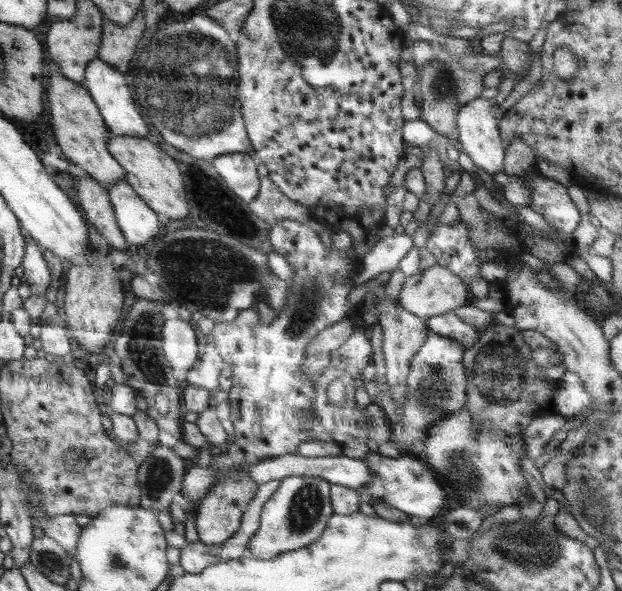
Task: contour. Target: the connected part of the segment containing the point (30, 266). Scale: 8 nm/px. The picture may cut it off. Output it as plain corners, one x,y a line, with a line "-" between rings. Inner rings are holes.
33,239
27,241
27,255
24,258
23,266
31,295
45,295
52,276
42,249

